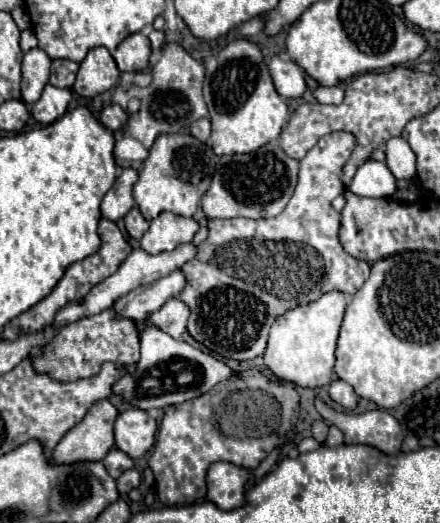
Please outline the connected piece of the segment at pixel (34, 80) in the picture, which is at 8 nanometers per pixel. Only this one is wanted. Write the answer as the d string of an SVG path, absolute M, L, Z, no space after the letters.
M32 48L24 54L22 62L22 100L34 104L40 96L44 86L48 84L50 74L50 58L44 50Z

